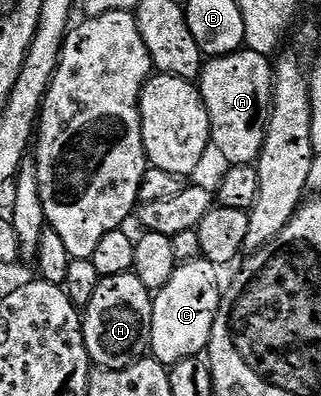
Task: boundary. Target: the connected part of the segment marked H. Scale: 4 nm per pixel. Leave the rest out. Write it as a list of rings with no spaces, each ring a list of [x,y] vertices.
[[[135,274],[109,276],[109,284],[105,284],[109,292],[97,293],[97,316],[87,320],[85,328],[85,348],[89,351],[89,359],[96,367],[110,368],[119,371],[129,368],[138,360],[146,359],[150,351],[152,303],[151,289],[143,286],[143,282]]]

